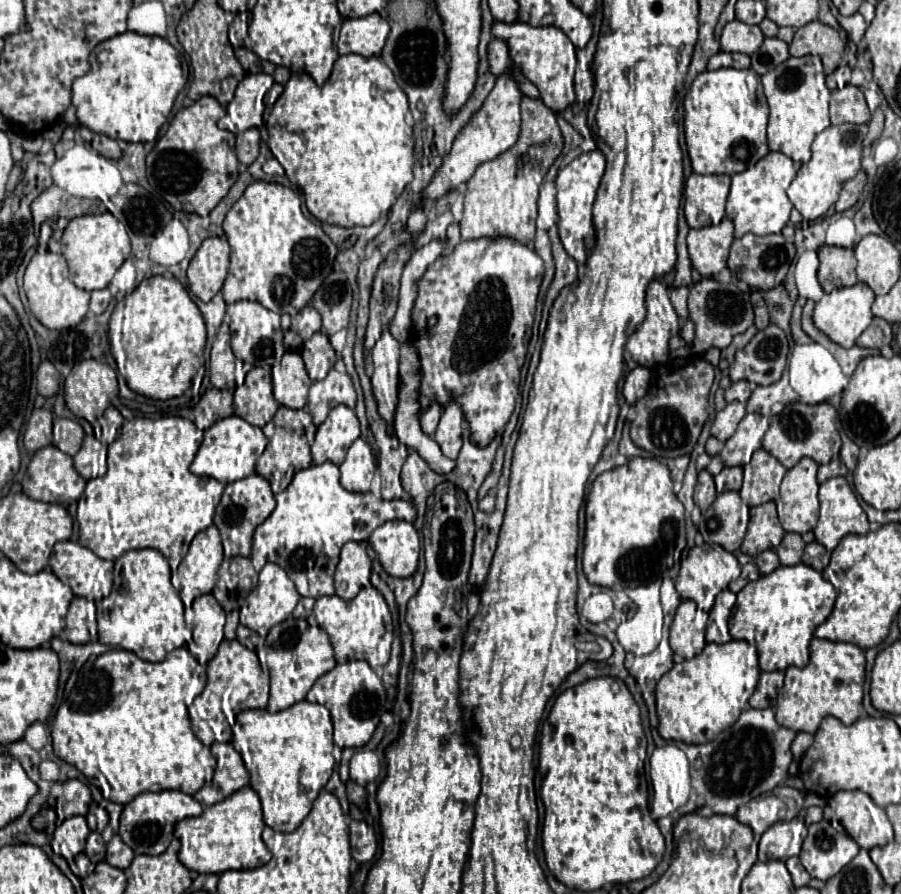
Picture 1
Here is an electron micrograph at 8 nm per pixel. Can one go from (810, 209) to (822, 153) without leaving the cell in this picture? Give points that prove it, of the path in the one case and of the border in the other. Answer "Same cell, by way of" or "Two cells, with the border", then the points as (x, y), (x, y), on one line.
Same cell, by way of (809, 192), (824, 166)

